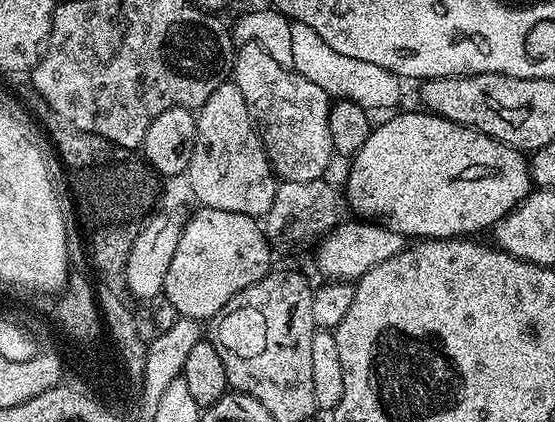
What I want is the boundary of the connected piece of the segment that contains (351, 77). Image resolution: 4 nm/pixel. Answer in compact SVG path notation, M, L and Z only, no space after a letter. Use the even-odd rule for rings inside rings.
M291 21L291 50L294 62L291 70L298 73L315 86L320 86L326 94L336 100L358 102L366 110L372 108L392 108L400 100L401 77L390 70L382 70L382 66L374 66L374 62L361 62L359 58L350 58L347 54L338 54L331 46L322 42L322 37L306 22Z

